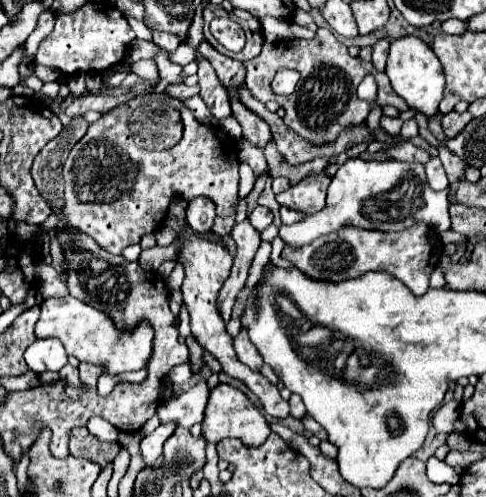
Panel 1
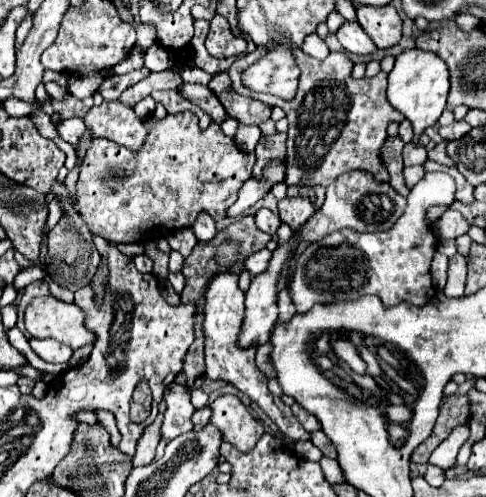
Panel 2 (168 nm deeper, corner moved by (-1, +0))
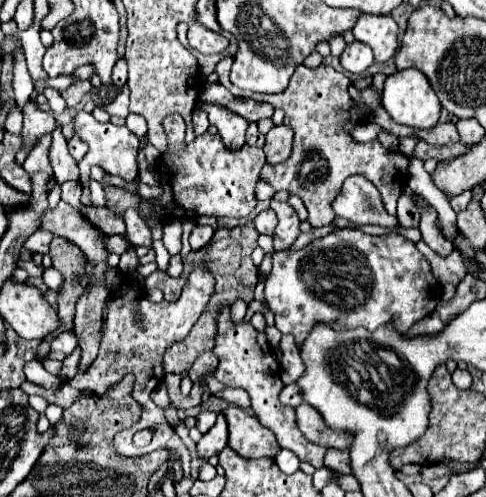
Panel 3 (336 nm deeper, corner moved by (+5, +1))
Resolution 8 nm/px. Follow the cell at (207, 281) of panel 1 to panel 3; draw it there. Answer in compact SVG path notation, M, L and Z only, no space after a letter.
M224 305L224 307L220 307L220 315L216 315L216 345L212 351L218 357L218 367L214 371L216 379L226 387L240 387L250 395L252 411L256 413L258 421L276 435L280 447L290 449L300 461L308 461L316 469L322 467L326 447L318 447L318 445L310 443L296 425L294 407L280 405L280 401L278 401L278 393L282 391L284 383L280 381L280 365L270 355L270 345L266 341L266 333L256 331L248 321L234 323L232 315L230 315L230 307Z

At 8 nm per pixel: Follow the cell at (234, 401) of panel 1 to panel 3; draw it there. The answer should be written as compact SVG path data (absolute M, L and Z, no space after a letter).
M232 405L222 409L222 415L228 419L228 447L246 459L256 457L276 457L280 445L270 429L260 425L256 417L248 411Z

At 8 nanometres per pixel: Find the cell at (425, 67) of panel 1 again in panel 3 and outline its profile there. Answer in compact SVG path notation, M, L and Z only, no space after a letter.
M414 67L404 69L404 71L396 71L394 75L390 75L386 79L382 105L384 105L384 109L388 111L388 115L396 123L408 125L408 127L416 127L416 129L430 129L430 127L434 127L438 123L440 109L442 109L436 93L428 85L428 77L422 71L416 71Z

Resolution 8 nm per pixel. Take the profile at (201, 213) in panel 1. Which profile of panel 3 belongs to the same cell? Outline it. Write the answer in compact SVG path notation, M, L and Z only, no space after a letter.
M196 225L192 229L192 233L190 233L190 245L192 245L192 249L194 251L202 249L212 239L212 235L214 235L214 229L210 225Z

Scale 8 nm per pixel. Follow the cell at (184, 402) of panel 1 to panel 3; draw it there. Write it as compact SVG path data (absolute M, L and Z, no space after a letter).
M202 411L202 413L196 415L196 429L200 433L206 433L214 425L214 421L216 421L216 413L214 411Z

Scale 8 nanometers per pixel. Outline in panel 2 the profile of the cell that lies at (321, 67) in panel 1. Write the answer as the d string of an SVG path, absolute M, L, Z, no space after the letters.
M256 48L252 54L240 56L230 68L228 76L232 88L260 102L280 106L290 122L286 142L286 186L328 186L346 170L366 170L374 174L378 182L388 182L388 170L380 160L380 148L386 140L390 122L402 122L404 116L396 112L386 100L386 74L380 72L374 78L352 78L352 62L344 52L332 52L324 60L306 56L300 48L294 48L298 66L302 68L298 92L292 100L282 100L272 94L258 94L242 88L240 74L258 58L264 56L264 48Z

